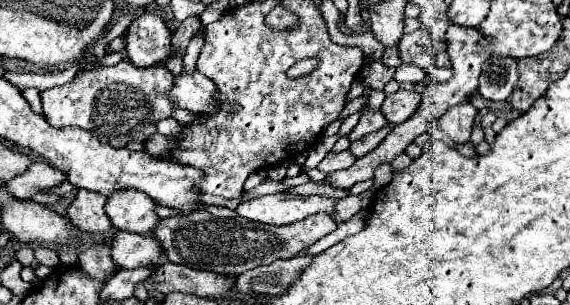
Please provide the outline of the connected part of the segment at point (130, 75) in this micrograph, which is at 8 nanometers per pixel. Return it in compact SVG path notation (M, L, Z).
M122 60L116 66L102 66L98 70L84 72L76 76L72 82L54 86L42 92L42 108L46 120L56 128L84 128L92 132L102 142L110 144L112 148L124 148L128 142L146 142L150 136L156 134L156 124L162 118L170 118L176 104L168 96L174 88L174 74L168 68L138 68L130 60Z

